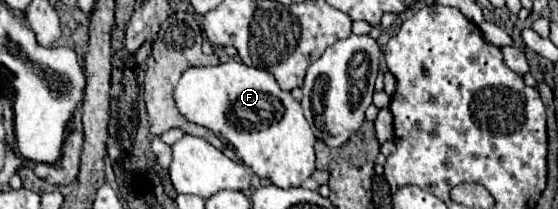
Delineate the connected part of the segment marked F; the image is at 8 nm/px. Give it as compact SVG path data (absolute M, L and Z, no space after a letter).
M228 60L224 64L206 68L188 68L182 74L178 86L174 88L174 100L178 110L186 116L186 120L214 130L228 146L234 148L234 152L244 160L244 164L252 168L252 172L258 174L260 178L268 178L272 184L280 188L290 188L300 186L314 172L316 136L302 114L300 102L294 100L290 92L280 90L278 82L270 72L246 66L240 60Z

